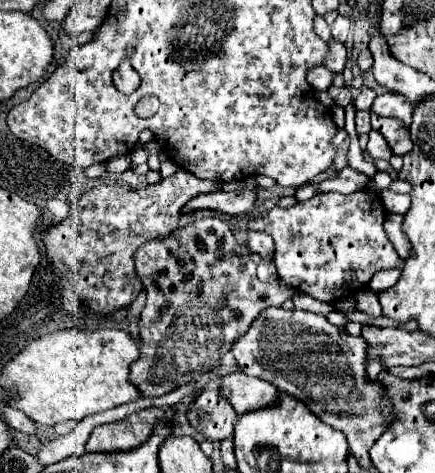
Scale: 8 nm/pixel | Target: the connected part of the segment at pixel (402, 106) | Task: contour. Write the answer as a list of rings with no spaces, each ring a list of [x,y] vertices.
[[[389,92],[389,94],[377,96],[377,98],[373,100],[371,112],[375,112],[377,116],[397,116],[397,118],[401,118],[405,124],[411,124],[413,108],[411,108],[409,100],[405,100],[403,96],[397,96],[397,94]]]

